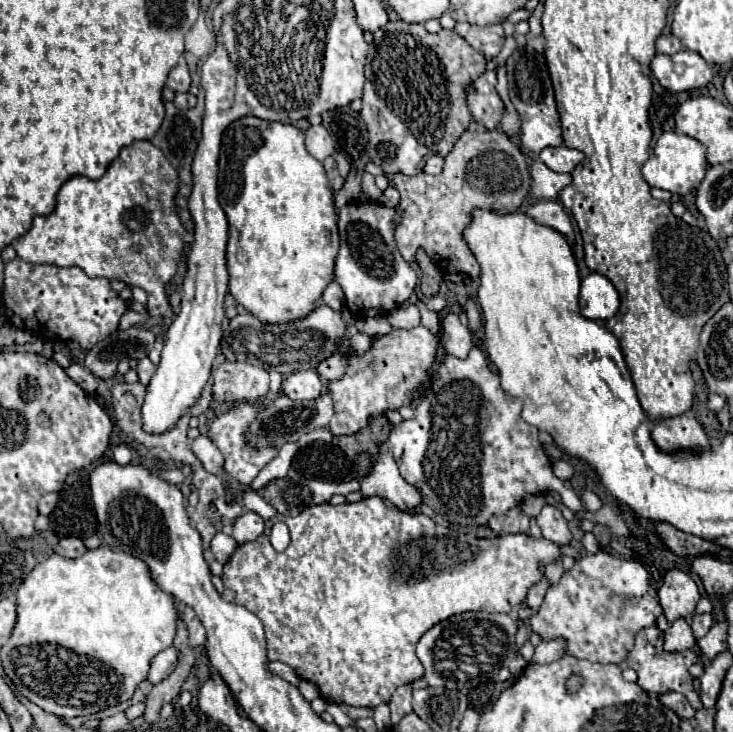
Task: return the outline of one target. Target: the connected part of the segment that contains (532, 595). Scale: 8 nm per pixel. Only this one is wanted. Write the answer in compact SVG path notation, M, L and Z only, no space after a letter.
M540 564L540 572L542 572L540 582L536 582L536 584L528 590L528 594L526 594L526 604L528 604L532 610L538 610L538 608L540 608L540 604L542 604L542 600L544 600L544 594L546 594L546 590L548 590L548 586L550 586L550 582L548 582L546 576L544 576L544 566L542 566L542 564Z

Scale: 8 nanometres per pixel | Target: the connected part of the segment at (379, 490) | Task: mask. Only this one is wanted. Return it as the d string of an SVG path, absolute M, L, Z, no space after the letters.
M386 444L380 446L378 460L372 466L372 472L362 480L362 494L364 496L380 496L392 502L398 510L414 510L422 504L422 496L418 488L408 484L388 450Z

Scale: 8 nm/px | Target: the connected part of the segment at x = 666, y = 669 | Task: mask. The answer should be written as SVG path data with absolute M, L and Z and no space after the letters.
M648 626L642 628L636 634L636 646L634 650L628 654L628 666L634 668L638 672L638 684L642 690L646 690L648 694L666 694L666 692L680 692L682 696L686 696L686 700L692 704L694 710L702 708L700 696L694 690L694 680L688 674L688 668L698 662L698 654L694 650L684 650L684 652L666 652L662 648L664 644L664 632L658 630L658 626Z

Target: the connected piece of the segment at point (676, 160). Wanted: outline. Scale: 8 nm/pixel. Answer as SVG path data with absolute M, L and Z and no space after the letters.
M664 132L650 158L646 160L644 168L642 168L642 176L644 180L654 186L654 188L662 188L668 190L672 194L688 194L692 190L696 190L704 178L708 170L708 162L706 162L706 146L702 142L698 142L696 138L690 138L686 134L678 134L678 132Z

